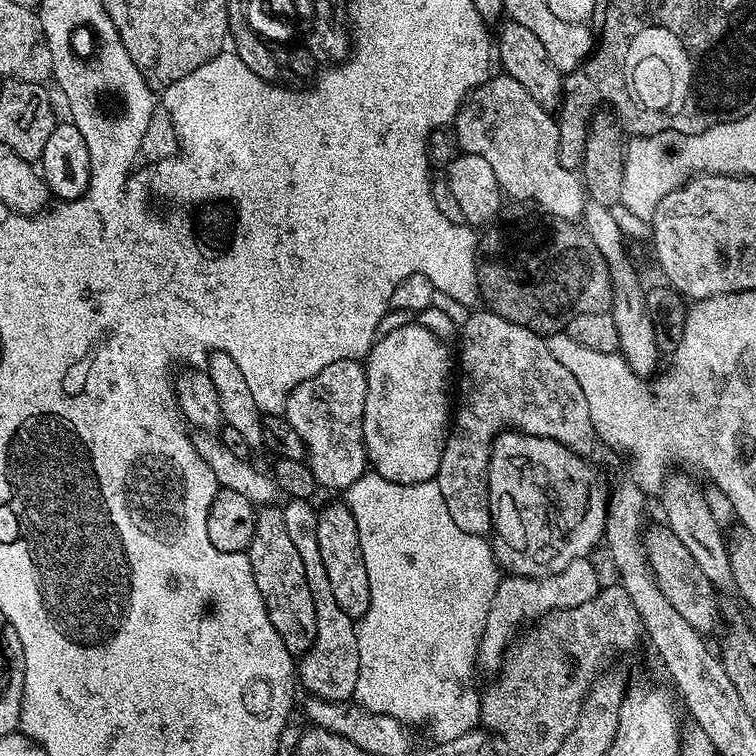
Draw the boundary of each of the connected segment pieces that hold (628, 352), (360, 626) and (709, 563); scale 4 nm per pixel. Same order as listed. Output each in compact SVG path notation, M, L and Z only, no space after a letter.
M589 199L584 206L582 227L594 246L602 254L612 279L612 307L610 309L614 326L618 326L618 349L624 361L641 377L651 377L657 371L662 353L658 342L654 342L654 326L650 323L646 288L640 285L640 276L636 273L636 264L628 257L628 248L624 245L624 232L616 221L616 216L607 204L599 204Z
M368 470L358 478L358 482L354 482L346 489L346 496L348 496L346 503L350 514L354 514L354 522L358 526L358 542L362 546L362 558L366 562L366 578L370 578L370 606L356 624L358 682L355 703L365 708L367 712L393 716L395 720L400 720L409 726L424 724L428 720L428 728L433 736L431 739L436 742L453 740L473 731L480 724L480 705L474 702L474 696L472 700L472 692L468 689L467 680L471 678L476 668L476 655L482 630L486 626L486 614L490 614L490 602L494 602L494 590L498 590L502 579L493 545L488 545L484 536L471 536L466 534L466 530L458 530L454 518L450 518L450 510L446 510L446 498L442 498L442 490L438 490L435 480L417 484L399 484Z
M669 475L664 482L662 495L659 497L660 504L664 507L663 523L690 550L694 562L702 569L702 574L718 590L731 589L732 571L730 570L730 558L728 557L728 542L725 533L714 522L710 509L706 506L706 498L703 496L703 487L696 485L688 476Z

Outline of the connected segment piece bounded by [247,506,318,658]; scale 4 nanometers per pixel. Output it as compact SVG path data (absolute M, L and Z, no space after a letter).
M264 506L257 511L254 538L247 553L258 594L262 594L262 602L274 630L278 630L278 638L282 638L293 657L303 657L316 637L318 618L314 610L314 594L310 594L310 582L306 582L306 566L302 566L302 558L286 530L283 507Z

